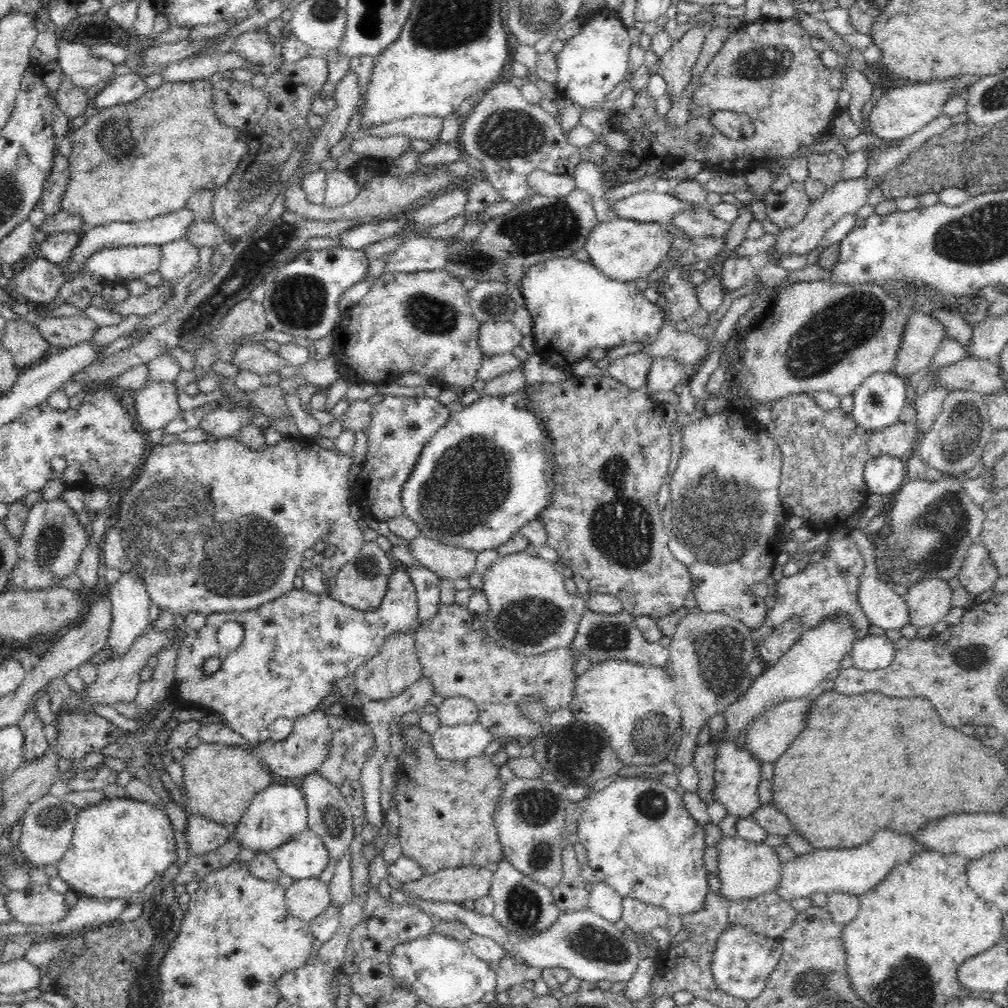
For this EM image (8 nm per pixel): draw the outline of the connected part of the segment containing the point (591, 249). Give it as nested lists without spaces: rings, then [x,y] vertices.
[[[613,217],[610,221],[599,222],[589,234],[584,243],[584,250],[588,252],[591,263],[606,276],[624,282],[645,279],[650,272],[656,270],[662,262],[669,259],[671,252],[671,234],[665,228],[666,223],[642,222],[636,220]]]

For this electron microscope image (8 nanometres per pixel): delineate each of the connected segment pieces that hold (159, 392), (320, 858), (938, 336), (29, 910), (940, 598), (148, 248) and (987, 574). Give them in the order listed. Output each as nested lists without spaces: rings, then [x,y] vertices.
[[[156,383],[138,390],[136,400],[136,424],[144,434],[164,429],[168,422],[178,416],[181,408],[178,404],[177,388],[172,383]]]
[[[310,829],[303,830],[292,836],[288,842],[274,848],[268,855],[283,875],[290,876],[295,881],[308,878],[319,878],[327,868],[330,853],[321,837]]]
[[[911,310],[907,313],[903,337],[893,372],[898,377],[910,377],[929,367],[936,350],[946,338],[942,323],[930,315]]]
[[[30,883],[26,889],[5,895],[6,909],[12,919],[26,926],[53,924],[68,916],[65,895],[49,888],[49,884]]]
[[[939,578],[920,580],[903,596],[908,605],[909,623],[917,628],[934,626],[950,612],[952,589],[948,581]]]
[[[155,244],[103,248],[83,266],[84,274],[100,276],[110,283],[124,283],[159,270],[161,246]]]
[[[977,541],[968,549],[957,576],[970,595],[974,594],[982,599],[991,593],[1000,574],[991,561],[988,549]]]

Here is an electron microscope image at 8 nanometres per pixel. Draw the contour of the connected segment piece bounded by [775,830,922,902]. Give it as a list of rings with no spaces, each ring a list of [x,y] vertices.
[[[890,830],[876,832],[876,836],[862,846],[844,849],[816,849],[810,854],[798,855],[789,862],[782,863],[780,884],[775,891],[782,899],[810,899],[814,892],[824,892],[829,896],[834,892],[847,892],[858,896],[876,887],[892,868],[900,862],[908,862],[912,856],[922,853],[922,846],[910,836],[894,834]]]

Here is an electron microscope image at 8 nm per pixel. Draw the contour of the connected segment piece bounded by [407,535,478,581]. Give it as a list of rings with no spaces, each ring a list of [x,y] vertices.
[[[425,536],[409,541],[408,550],[422,567],[434,571],[441,579],[468,578],[476,568],[475,550],[448,546]]]

